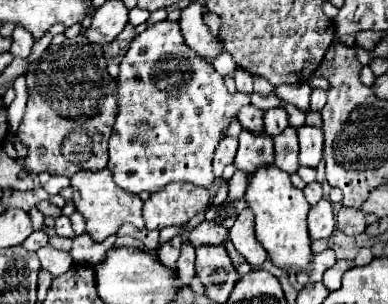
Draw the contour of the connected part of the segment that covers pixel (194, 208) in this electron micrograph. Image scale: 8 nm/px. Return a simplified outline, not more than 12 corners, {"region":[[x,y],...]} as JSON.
{"region":[[170,182],[144,202],[146,228],[206,212],[206,188]]}

